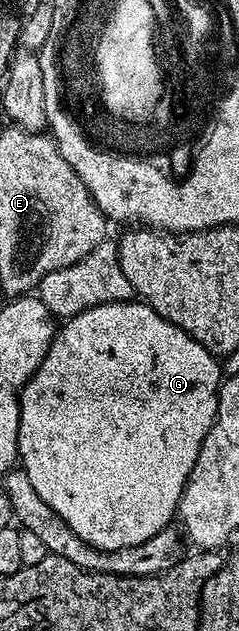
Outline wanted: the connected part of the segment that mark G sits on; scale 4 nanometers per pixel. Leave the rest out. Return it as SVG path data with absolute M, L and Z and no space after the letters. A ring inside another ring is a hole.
M144 301L127 303L104 303L89 307L83 313L71 316L60 324L53 337L53 343L47 349L47 357L39 365L39 369L21 388L21 420L19 421L19 441L17 454L19 463L31 477L31 485L67 525L83 541L104 551L111 549L127 549L135 545L143 545L143 541L155 537L164 527L170 526L177 515L177 506L181 500L183 489L187 485L187 477L191 477L191 469L195 469L195 457L199 457L199 449L203 449L203 441L217 420L217 394L223 382L218 356L212 355L199 341L195 341L181 327L167 321L155 309L151 309Z

